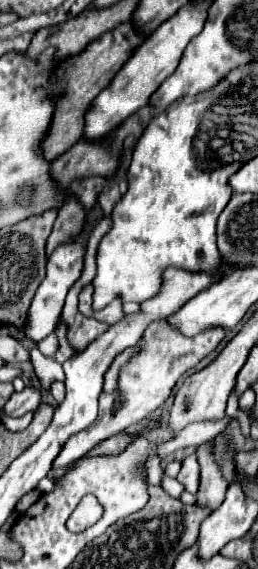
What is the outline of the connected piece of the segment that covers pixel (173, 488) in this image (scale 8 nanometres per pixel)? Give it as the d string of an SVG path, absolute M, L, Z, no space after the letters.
M166 473L162 475L162 481L160 481L160 485L162 485L162 489L164 489L166 493L170 493L172 497L180 497L180 493L184 491L184 489L182 489L182 485L180 485L176 479L168 477Z

